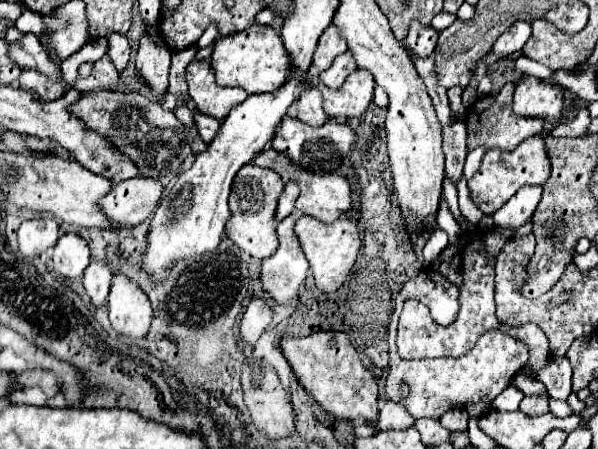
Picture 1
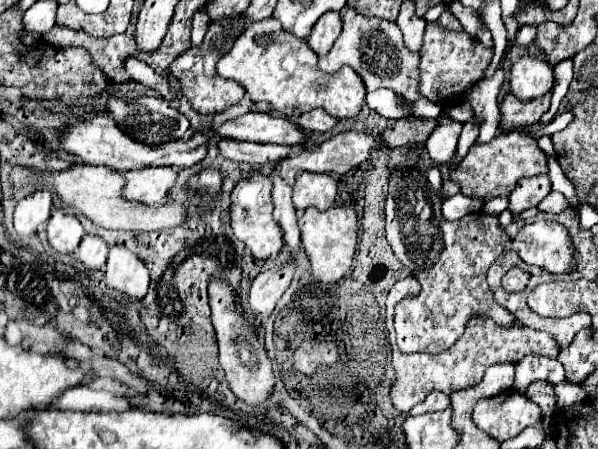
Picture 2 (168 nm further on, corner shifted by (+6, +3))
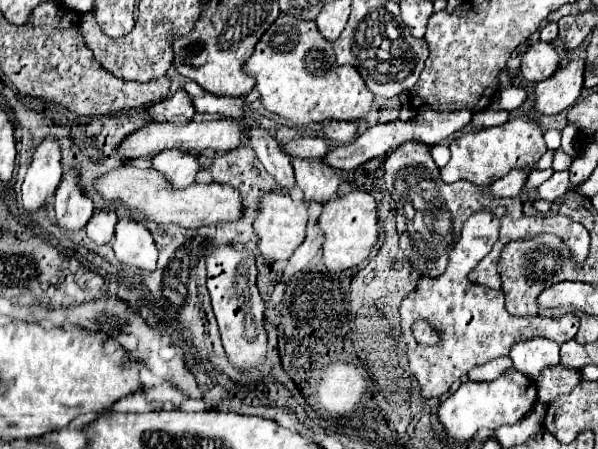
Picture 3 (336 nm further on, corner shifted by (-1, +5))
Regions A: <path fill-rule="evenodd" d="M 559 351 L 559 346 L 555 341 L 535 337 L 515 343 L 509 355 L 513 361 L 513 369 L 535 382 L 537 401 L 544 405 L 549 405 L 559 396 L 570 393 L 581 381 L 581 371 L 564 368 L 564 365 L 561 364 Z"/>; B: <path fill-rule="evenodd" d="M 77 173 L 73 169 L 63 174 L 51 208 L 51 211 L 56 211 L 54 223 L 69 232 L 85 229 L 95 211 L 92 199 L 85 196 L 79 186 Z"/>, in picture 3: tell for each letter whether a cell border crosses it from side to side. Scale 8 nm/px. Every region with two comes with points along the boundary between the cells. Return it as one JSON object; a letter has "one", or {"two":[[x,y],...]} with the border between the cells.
{"A":{"two":[[560,364],[547,366],[534,381]]},"B":"one"}

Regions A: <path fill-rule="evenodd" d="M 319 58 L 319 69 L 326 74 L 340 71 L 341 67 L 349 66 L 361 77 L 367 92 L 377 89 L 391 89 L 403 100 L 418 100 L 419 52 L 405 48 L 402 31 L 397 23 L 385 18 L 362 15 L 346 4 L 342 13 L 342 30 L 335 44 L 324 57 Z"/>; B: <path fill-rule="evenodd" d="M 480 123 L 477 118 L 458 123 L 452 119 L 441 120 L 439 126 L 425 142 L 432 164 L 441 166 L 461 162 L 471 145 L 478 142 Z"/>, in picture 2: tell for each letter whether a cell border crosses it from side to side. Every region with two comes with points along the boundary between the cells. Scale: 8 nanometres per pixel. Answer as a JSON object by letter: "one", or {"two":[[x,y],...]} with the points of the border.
{"A":"one","B":{"two":[[464,124],[457,137],[456,148],[452,158],[453,162]]}}

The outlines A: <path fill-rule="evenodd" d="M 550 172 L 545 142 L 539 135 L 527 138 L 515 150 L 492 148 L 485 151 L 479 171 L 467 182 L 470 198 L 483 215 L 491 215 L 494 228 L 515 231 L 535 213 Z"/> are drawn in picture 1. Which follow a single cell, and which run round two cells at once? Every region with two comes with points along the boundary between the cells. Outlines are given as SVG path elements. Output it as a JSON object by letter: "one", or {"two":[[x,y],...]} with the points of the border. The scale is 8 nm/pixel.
{"A":{"two":[[541,187],[539,185],[523,185],[491,215]]}}

